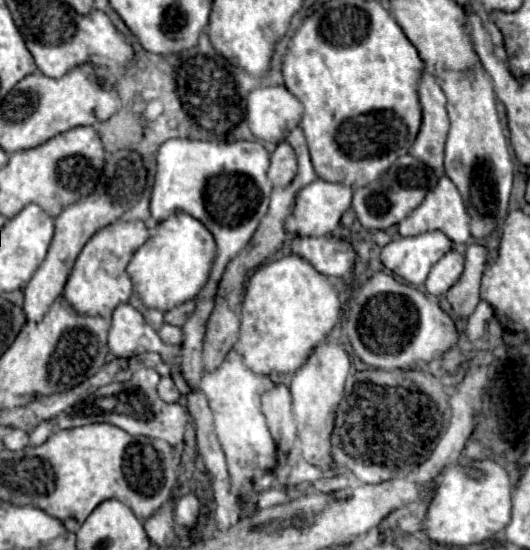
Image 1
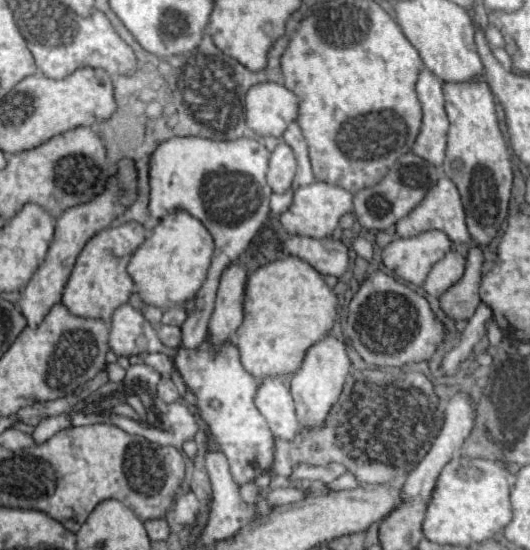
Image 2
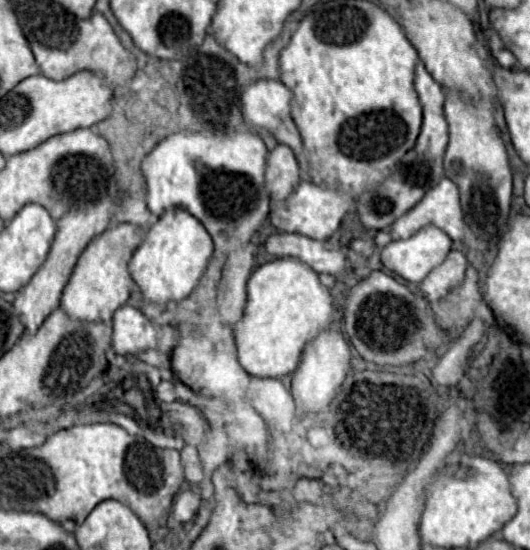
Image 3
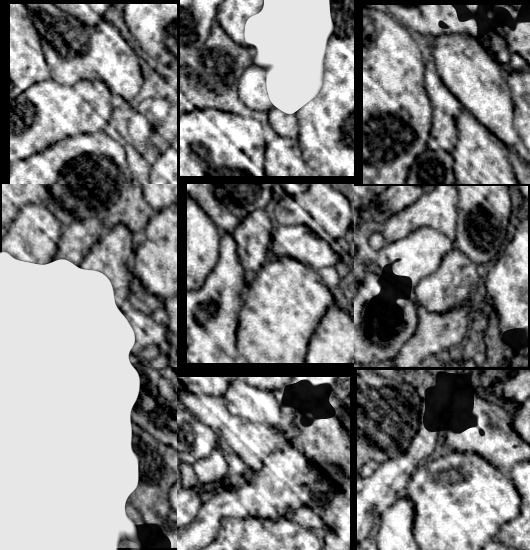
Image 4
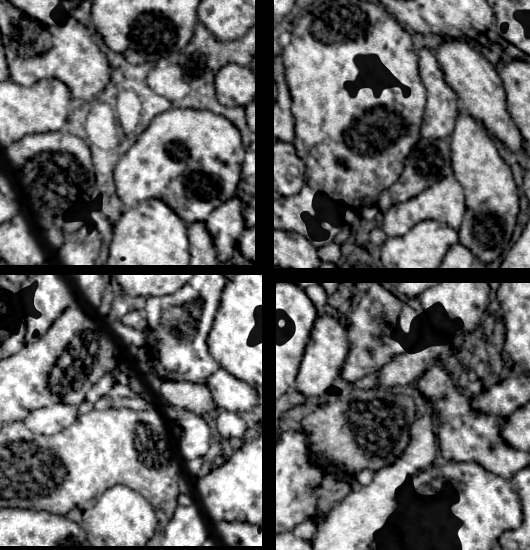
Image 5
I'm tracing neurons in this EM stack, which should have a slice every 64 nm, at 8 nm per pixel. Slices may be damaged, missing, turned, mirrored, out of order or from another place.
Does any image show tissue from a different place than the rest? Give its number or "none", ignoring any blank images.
none

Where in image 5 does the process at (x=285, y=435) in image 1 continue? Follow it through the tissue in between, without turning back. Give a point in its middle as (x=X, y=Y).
(x=230, y=393)

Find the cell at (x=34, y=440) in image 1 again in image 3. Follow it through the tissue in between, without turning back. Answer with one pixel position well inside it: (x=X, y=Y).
(x=69, y=418)

